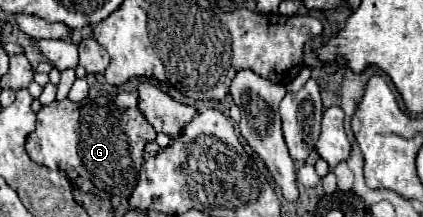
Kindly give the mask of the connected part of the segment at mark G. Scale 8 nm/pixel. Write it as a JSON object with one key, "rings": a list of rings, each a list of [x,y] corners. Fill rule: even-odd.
{"rings":[[[64,98],[48,106],[42,106],[42,110],[38,112],[36,130],[30,132],[26,138],[26,152],[36,164],[62,170],[70,180],[82,176],[88,178],[98,190],[104,190],[108,194],[128,196],[136,186],[140,162],[144,160],[144,144],[154,138],[156,138],[156,130],[148,124],[148,120],[140,114],[138,108],[118,108],[114,102],[110,108],[110,106],[100,106],[90,98],[82,102],[72,102]]]}

